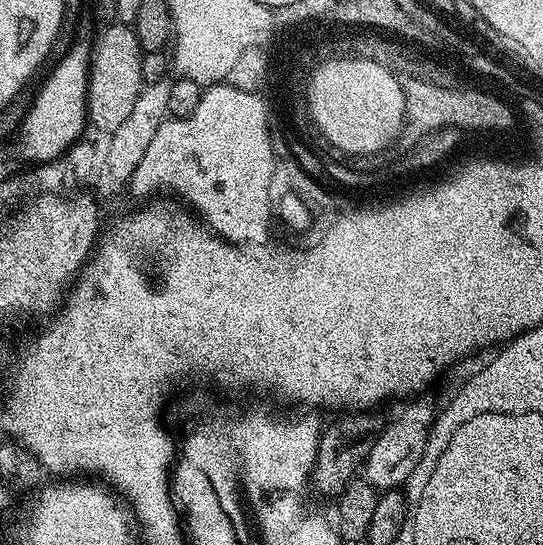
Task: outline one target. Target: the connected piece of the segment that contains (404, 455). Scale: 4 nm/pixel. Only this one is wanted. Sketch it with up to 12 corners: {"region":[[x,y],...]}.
{"region":[[420,395],[373,436],[362,477],[400,489],[424,454],[438,405]]}

